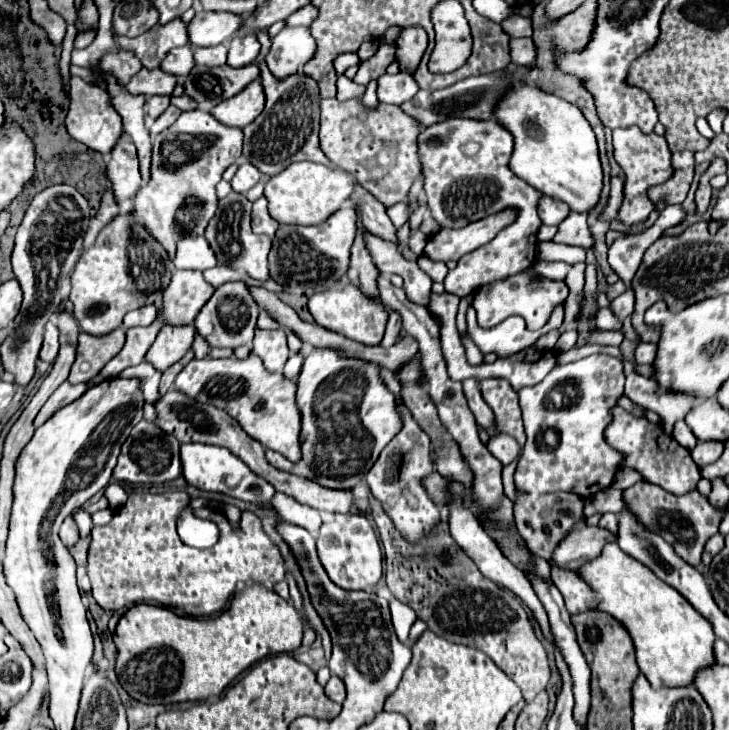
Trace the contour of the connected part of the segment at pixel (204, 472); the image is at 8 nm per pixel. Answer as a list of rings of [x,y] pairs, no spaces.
[[[182,444],[180,448],[182,454],[182,476],[190,486],[196,486],[200,490],[210,490],[210,492],[224,492],[232,498],[248,500],[248,502],[262,502],[268,508],[270,498],[274,496],[274,488],[270,482],[266,482],[262,476],[254,474],[238,456],[234,456],[230,450],[222,446],[210,446],[210,444]]]

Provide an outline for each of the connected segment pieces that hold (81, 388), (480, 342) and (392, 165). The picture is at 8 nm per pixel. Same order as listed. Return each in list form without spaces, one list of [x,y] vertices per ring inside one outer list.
[[[68,380],[62,382],[58,386],[58,390],[46,400],[46,404],[40,408],[34,426],[42,426],[50,416],[54,416],[54,412],[58,412],[60,408],[64,408],[64,404],[72,404],[74,400],[78,400],[82,394],[86,392],[86,384],[70,384]]]
[[[473,306],[466,310],[466,332],[470,340],[476,344],[476,348],[482,354],[494,352],[498,358],[506,358],[506,356],[516,354],[518,350],[536,346],[538,338],[542,338],[550,330],[558,330],[562,322],[564,322],[564,306],[558,306],[552,312],[548,324],[538,332],[530,332],[526,328],[524,318],[518,315],[510,316],[492,328],[480,328],[476,322],[476,310]]]
[[[322,100],[320,148],[330,162],[350,172],[364,190],[378,198],[384,206],[392,206],[408,196],[412,182],[422,174],[418,158],[418,134],[424,126],[404,114],[400,106],[378,102],[376,108],[366,108],[362,100]]]

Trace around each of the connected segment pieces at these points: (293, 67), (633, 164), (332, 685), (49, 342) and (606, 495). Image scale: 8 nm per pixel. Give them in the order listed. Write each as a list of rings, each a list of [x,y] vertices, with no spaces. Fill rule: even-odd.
[[[286,26],[278,36],[272,38],[272,48],[266,56],[266,64],[276,78],[286,78],[300,70],[316,50],[316,42],[308,28]]]
[[[632,126],[632,128],[614,130],[614,156],[616,156],[616,162],[622,166],[622,170],[626,174],[624,202],[622,202],[622,208],[618,212],[618,218],[624,224],[634,226],[634,224],[644,222],[648,218],[648,214],[654,210],[654,204],[648,198],[648,188],[664,184],[674,174],[672,154],[670,154],[668,144],[664,142],[662,136],[642,134],[640,128]],[[636,204],[638,204],[638,212],[636,212]]]
[[[332,676],[324,687],[325,694],[333,701],[342,704],[346,697],[345,685],[337,676]]]
[[[48,322],[46,334],[44,334],[44,344],[40,350],[40,360],[42,362],[54,362],[56,354],[58,354],[58,328],[52,322]]]
[[[604,488],[602,492],[584,500],[584,516],[586,518],[590,518],[596,512],[600,512],[600,514],[614,512],[614,514],[618,514],[622,508],[624,508],[622,490],[618,490],[618,488]]]

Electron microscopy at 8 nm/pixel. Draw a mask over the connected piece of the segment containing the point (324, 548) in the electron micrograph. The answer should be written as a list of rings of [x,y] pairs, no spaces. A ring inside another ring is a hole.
[[[334,514],[334,518],[330,522],[324,522],[322,528],[320,528],[320,536],[318,536],[318,556],[320,556],[320,562],[326,570],[326,574],[330,576],[330,580],[334,584],[338,584],[338,588],[342,588],[342,590],[370,590],[382,578],[380,542],[376,538],[374,528],[366,520],[366,516],[360,516],[360,514]]]

